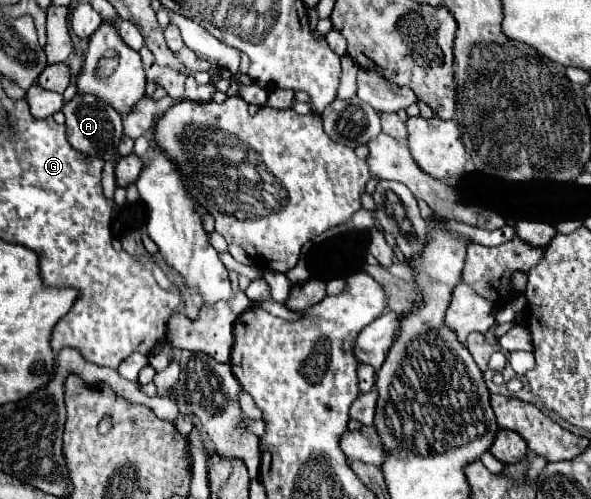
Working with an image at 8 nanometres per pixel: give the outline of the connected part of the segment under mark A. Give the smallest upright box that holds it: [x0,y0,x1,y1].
[62,94,122,160]

